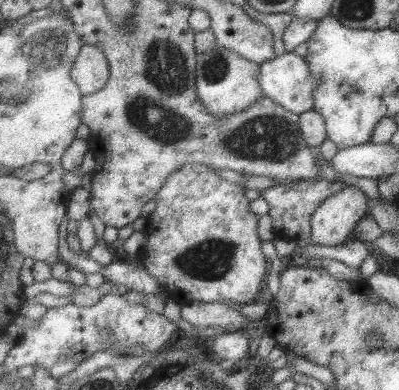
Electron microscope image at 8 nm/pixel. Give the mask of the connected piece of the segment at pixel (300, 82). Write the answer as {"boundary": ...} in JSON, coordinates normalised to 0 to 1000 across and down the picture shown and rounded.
{"boundary":[[[734,133],[712,136],[677,154],[649,156],[647,218],[657,246],[679,251],[692,267],[749,295],[777,282],[784,269],[779,236],[792,218],[807,215],[802,197],[782,197],[772,182],[772,162]]]}

